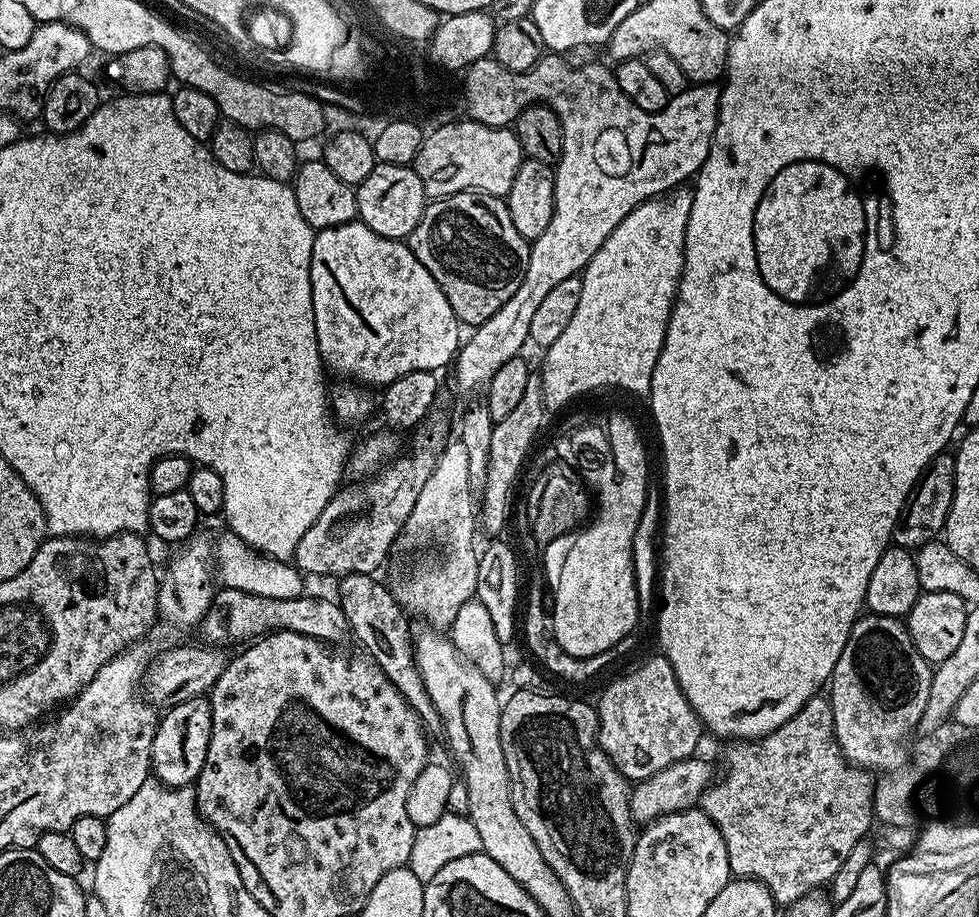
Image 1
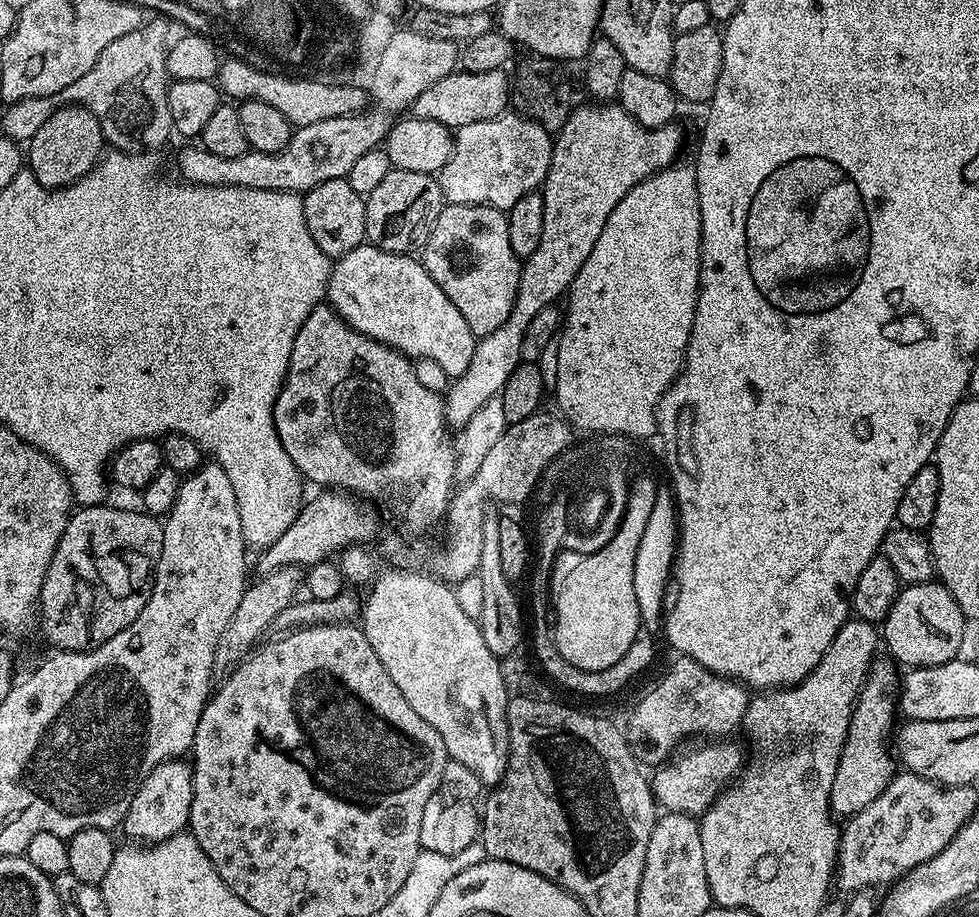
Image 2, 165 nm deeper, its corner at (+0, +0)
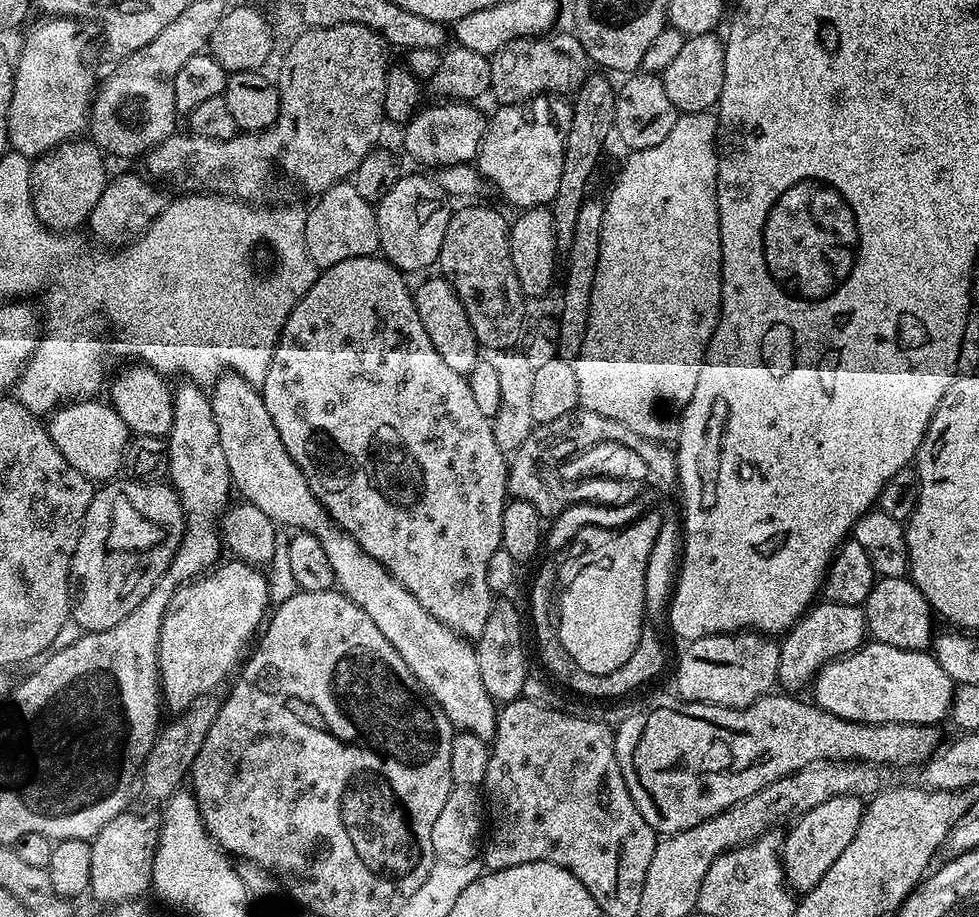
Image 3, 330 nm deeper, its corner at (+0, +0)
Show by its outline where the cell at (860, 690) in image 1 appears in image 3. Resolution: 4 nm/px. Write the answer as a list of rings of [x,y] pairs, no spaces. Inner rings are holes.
[[[835,796],[822,802],[822,806],[805,812],[791,825],[792,830],[782,842],[782,859],[784,875],[797,893],[807,894],[822,882],[830,866],[838,861],[846,846],[854,841],[865,807],[865,801],[859,796]]]

